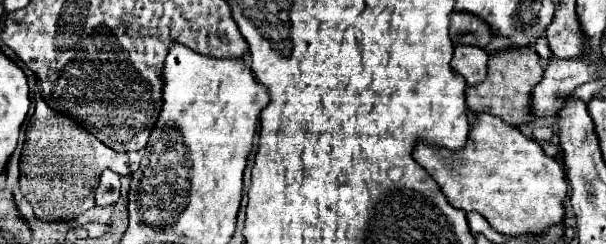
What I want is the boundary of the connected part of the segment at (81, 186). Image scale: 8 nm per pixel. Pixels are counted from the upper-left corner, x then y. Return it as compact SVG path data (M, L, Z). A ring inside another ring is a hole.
M40 86L34 92L36 110L28 122L26 142L20 158L20 190L32 204L34 216L46 222L66 222L94 208L94 188L104 170L112 170L118 176L130 176L130 160L124 152L114 152L104 146L88 130L80 130L72 118L56 114L42 102Z

